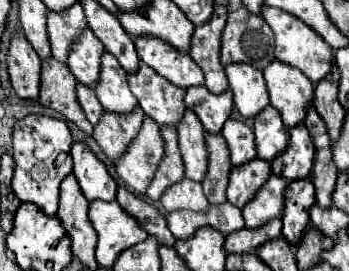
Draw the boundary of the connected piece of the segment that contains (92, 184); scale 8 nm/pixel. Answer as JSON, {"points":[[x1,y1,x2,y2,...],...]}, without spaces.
{"points":[[73,142,71,158,73,158,73,174,81,186,83,196,89,202,93,200,113,202,117,184,109,176,105,164,81,142]]}

